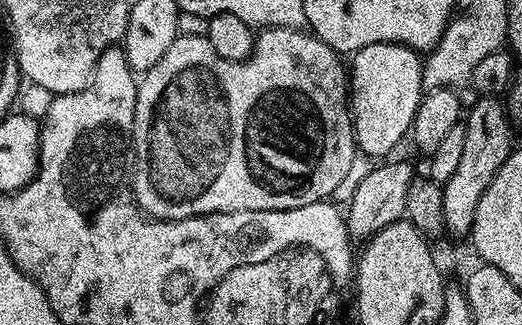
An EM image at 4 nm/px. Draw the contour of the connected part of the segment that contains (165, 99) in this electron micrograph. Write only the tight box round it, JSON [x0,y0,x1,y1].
[131,27,358,221]

